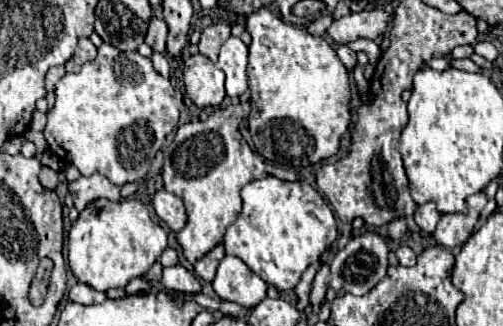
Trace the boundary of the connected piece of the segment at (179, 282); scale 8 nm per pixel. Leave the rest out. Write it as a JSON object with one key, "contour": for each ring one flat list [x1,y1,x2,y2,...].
{"contour":[[173,266,173,268,163,268,163,288,173,288,175,292,185,292,185,294,199,294,201,284,199,280,183,266]]}

